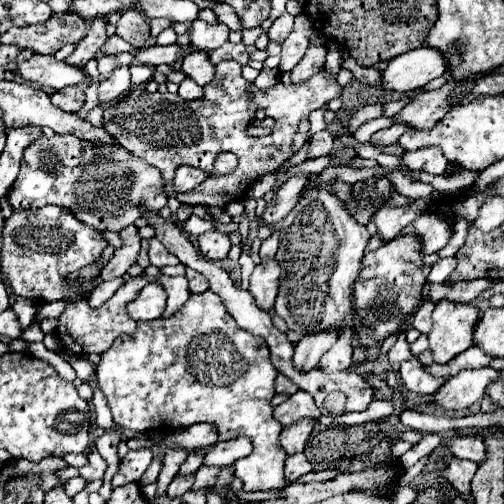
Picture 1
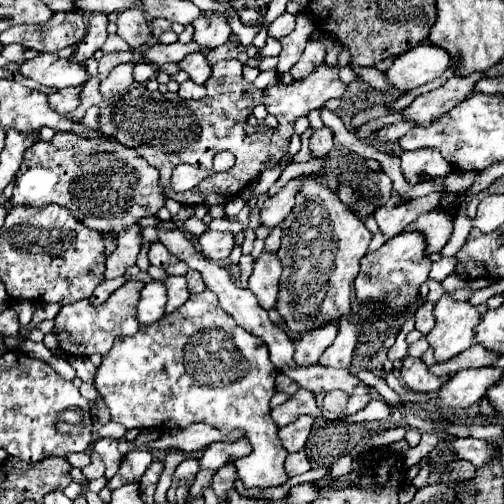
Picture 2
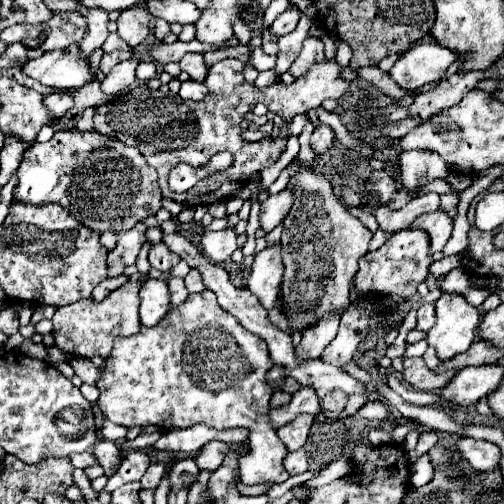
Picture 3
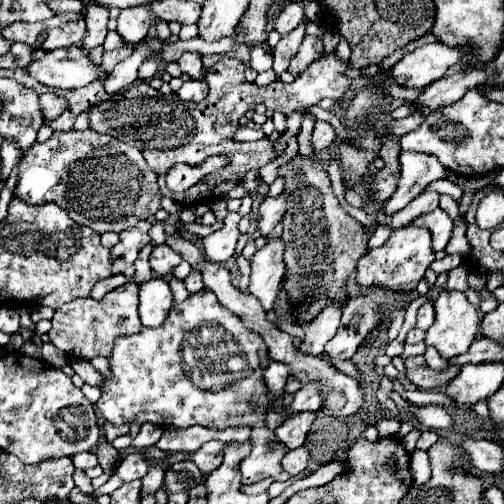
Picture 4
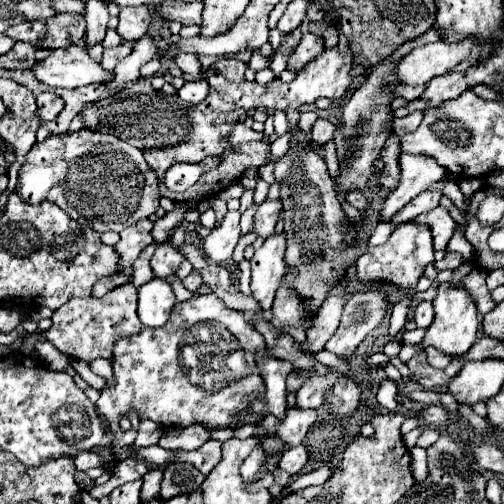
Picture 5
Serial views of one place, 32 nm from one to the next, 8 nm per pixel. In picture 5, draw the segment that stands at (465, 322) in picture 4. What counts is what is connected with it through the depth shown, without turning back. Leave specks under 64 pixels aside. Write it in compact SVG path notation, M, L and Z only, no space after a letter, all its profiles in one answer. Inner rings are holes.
M444 282L438 286L438 294L432 300L434 302L434 322L432 326L426 330L424 340L419 343L420 346L436 346L440 348L440 352L446 352L450 356L456 354L466 354L470 350L470 346L476 342L476 332L478 332L478 314L476 314L476 304L472 300L472 296L468 294L466 288L462 286L452 286L450 282Z

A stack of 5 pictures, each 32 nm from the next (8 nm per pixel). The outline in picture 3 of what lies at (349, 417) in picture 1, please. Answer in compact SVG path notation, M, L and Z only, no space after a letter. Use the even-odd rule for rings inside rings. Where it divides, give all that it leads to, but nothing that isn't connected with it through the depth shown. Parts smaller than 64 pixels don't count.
M368 402L366 406L360 408L358 418L370 418L370 420L384 420L386 418L386 408L380 402Z

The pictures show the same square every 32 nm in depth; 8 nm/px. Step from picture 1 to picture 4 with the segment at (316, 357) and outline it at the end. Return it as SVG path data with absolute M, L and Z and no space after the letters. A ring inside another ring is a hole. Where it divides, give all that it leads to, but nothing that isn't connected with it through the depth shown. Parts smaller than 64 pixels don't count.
M330 300L326 304L326 308L312 322L306 324L306 338L302 340L300 350L304 354L312 354L312 356L322 354L326 342L336 334L338 326L340 326L340 314L342 314L340 302Z

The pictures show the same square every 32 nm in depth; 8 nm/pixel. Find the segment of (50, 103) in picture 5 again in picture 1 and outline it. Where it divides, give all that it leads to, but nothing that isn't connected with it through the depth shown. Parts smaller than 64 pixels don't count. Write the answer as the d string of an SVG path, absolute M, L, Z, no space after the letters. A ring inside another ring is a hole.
M88 76L84 82L80 82L78 86L68 86L68 88L56 90L56 92L50 96L50 102L52 102L56 108L64 110L64 112L76 112L76 110L80 110L82 102L84 102L84 90L86 90L88 84L90 84L90 76Z

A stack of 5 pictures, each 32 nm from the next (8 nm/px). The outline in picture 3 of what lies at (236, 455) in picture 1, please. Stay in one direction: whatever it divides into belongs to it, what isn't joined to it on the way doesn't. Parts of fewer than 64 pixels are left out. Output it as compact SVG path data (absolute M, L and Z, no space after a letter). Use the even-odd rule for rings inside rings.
M212 440L208 442L198 454L192 456L192 460L196 460L198 468L200 470L208 470L208 472L214 472L222 460L224 460L224 454L228 448L234 448L234 450L240 450L244 444L224 444L224 442L218 442L218 440Z

